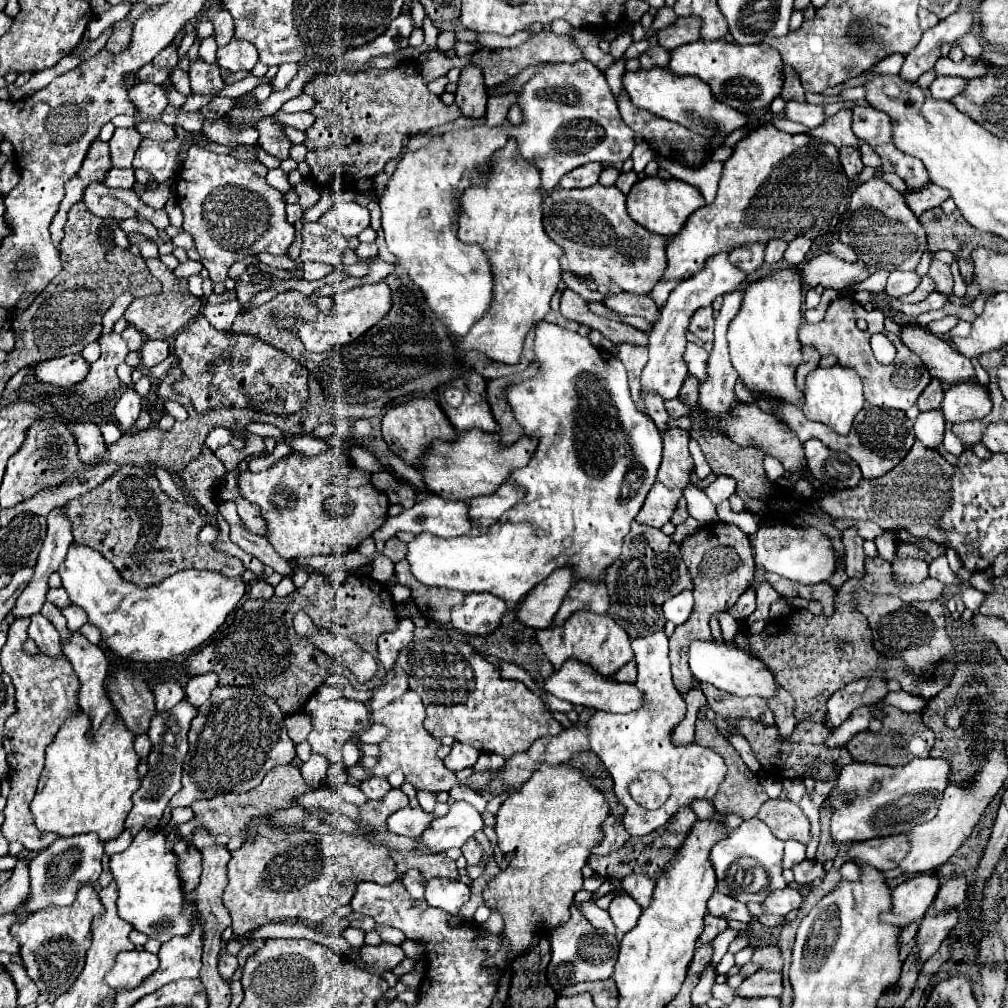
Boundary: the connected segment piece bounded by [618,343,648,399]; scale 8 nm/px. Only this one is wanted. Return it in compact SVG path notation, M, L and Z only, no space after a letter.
M620 343L618 345L618 357L628 369L628 379L630 379L630 391L632 399L638 397L640 393L640 371L644 369L648 361L648 349L646 347L636 347L630 343Z

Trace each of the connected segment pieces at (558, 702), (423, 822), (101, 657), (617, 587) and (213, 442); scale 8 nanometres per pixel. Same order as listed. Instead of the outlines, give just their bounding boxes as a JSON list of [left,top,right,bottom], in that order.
[[544,693,574,713],[388,803,450,837],[62,633,116,741],[604,521,694,637],[206,427,236,451]]

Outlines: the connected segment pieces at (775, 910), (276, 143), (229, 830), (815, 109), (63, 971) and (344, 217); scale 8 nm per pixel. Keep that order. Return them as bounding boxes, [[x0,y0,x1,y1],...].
[[762,887,802,917],[256,117,290,159],[178,765,310,839],[784,101,826,129],[12,885,104,999],[320,203,370,239]]

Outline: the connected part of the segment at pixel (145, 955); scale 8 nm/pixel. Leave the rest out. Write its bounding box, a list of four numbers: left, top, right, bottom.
[106,951,158,989]

